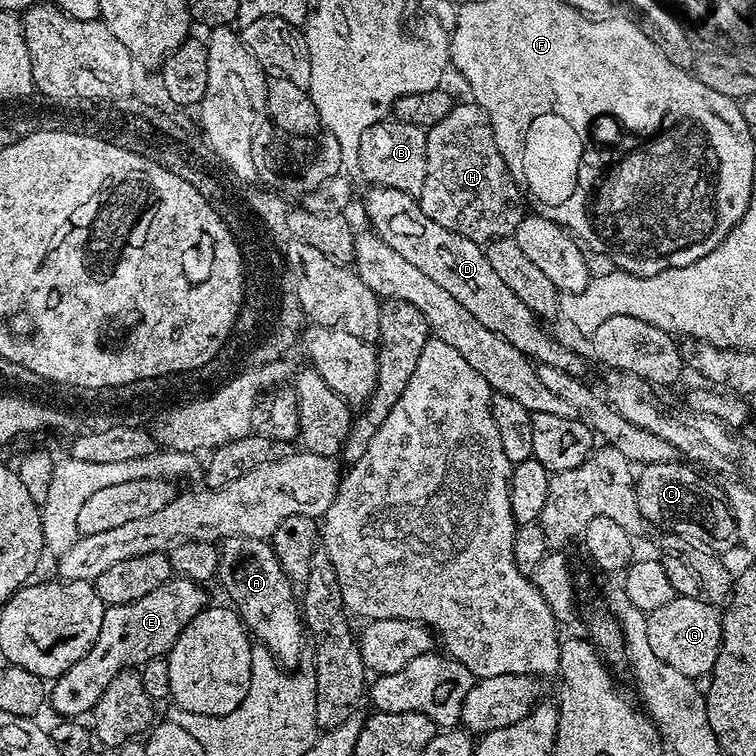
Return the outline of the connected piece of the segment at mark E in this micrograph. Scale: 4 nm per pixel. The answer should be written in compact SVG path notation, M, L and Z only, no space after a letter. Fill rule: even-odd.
M180 574L129 604L107 605L102 618L102 630L98 630L98 638L90 650L86 650L78 662L51 681L50 708L52 704L53 710L60 712L56 714L91 713L102 690L117 673L171 652L172 643L179 638L182 630L209 603L207 594L200 588L203 587L197 581Z

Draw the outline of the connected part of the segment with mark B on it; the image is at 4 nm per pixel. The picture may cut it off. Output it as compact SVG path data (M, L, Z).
M415 114L410 116L385 115L384 119L374 122L362 134L362 154L360 155L363 167L368 167L369 173L375 174L386 180L393 180L404 184L408 188L423 189L426 182L426 170L430 166L430 134L428 133L429 121Z

